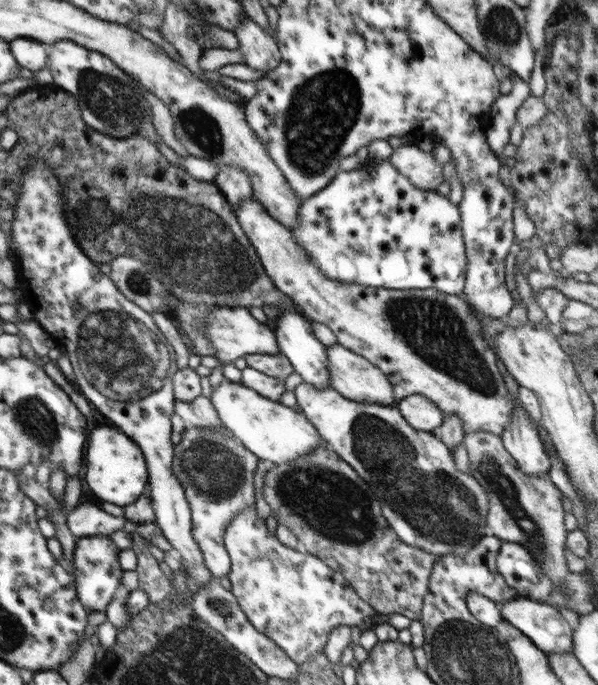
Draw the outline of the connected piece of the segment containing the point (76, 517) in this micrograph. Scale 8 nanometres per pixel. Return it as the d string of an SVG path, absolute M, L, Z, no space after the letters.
M82 503L69 511L67 525L74 536L87 537L104 535L108 537L117 530L123 530L126 517L115 517L104 512L100 507Z

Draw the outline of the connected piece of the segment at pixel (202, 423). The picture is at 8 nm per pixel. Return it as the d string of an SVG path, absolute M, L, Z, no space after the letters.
M202 394L194 397L190 402L175 399L174 410L183 421L190 422L196 427L211 429L224 427L211 400Z

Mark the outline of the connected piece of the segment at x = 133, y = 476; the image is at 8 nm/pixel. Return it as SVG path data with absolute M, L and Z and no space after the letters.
M94 427L89 433L84 454L83 477L98 499L116 506L134 504L143 495L148 479L142 449L124 433L114 428Z

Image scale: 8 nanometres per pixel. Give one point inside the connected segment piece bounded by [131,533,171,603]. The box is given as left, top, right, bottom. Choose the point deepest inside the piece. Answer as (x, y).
(154, 578)

